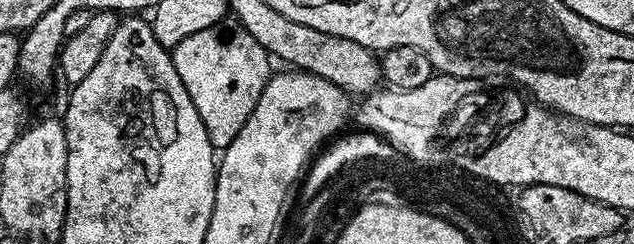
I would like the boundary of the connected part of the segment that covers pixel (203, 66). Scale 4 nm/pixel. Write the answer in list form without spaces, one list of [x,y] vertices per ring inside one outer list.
[[[237,25],[200,29],[200,33],[184,37],[180,45],[173,47],[172,54],[176,73],[180,73],[180,81],[184,81],[184,89],[188,89],[188,97],[192,97],[196,113],[200,113],[200,121],[204,121],[210,144],[224,149],[236,133],[244,129],[248,117],[256,109],[256,101],[260,101],[260,93],[264,93],[264,85],[272,74],[271,56],[256,37]]]

